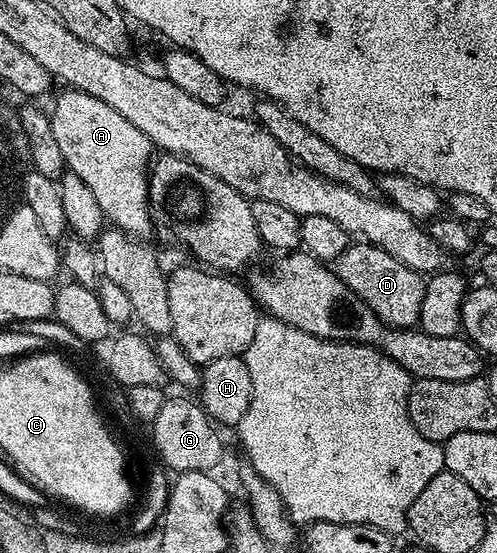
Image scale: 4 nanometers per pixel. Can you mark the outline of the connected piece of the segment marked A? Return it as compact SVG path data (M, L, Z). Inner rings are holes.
M73 90L62 91L66 92L59 94L58 101L55 102L54 108L49 109L49 114L52 134L56 138L56 146L60 146L60 154L64 154L67 169L91 188L103 217L113 227L127 232L129 236L146 238L146 235L152 232L148 195L148 169L152 163L150 140L144 134L140 134L140 130L136 130L136 126L132 126L128 118L123 118L118 111L112 110L108 102L100 102L100 98L92 98L92 94Z

